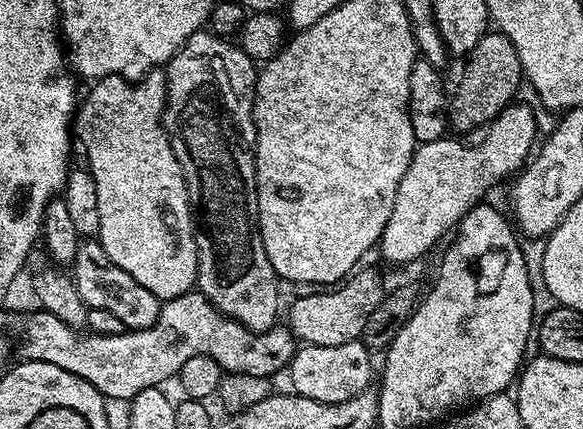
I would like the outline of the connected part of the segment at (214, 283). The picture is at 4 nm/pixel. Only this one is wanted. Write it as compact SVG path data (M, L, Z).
M199 30L194 32L186 40L186 45L177 52L177 54L167 62L164 66L166 74L166 111L162 114L162 126L166 130L166 136L170 140L172 150L176 154L176 158L180 162L182 167L182 173L186 179L186 193L190 199L190 207L192 209L193 219L196 221L197 231L200 233L196 235L196 254L198 255L198 282L196 285L197 291L204 293L204 295L211 300L214 305L219 308L225 316L231 316L236 322L240 322L248 330L253 332L267 332L269 328L275 327L276 321L274 320L278 316L278 284L280 285L280 277L274 272L272 262L268 262L268 254L264 250L264 242L262 241L262 235L258 229L258 183L256 182L256 170L254 169L254 82L256 79L256 64L255 61L251 60L248 54L244 54L241 48L238 47L237 43L231 42L229 39L216 36L209 30Z

